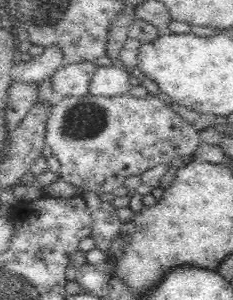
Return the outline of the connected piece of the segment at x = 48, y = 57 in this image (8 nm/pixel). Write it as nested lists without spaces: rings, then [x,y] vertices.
[[[57,45],[45,47],[43,53],[32,57],[25,63],[25,68],[17,75],[21,82],[35,82],[37,85],[51,77],[57,68],[63,64],[63,51]]]

